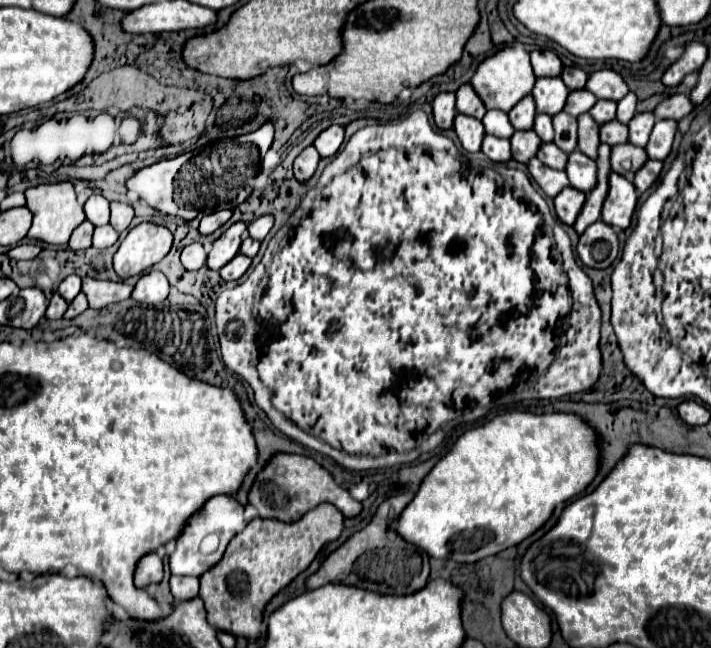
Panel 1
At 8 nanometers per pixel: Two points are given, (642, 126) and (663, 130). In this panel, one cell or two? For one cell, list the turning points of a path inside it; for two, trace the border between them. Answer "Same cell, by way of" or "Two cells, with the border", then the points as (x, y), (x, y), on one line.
Two cells, with the border (646, 148), (646, 145), (650, 140), (654, 125), (657, 123), (657, 120)

